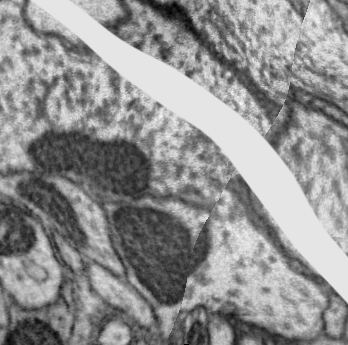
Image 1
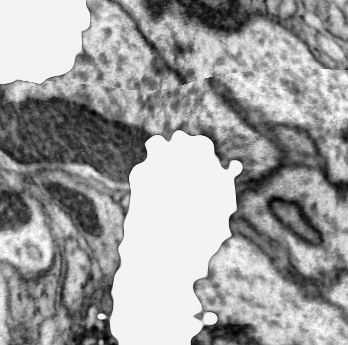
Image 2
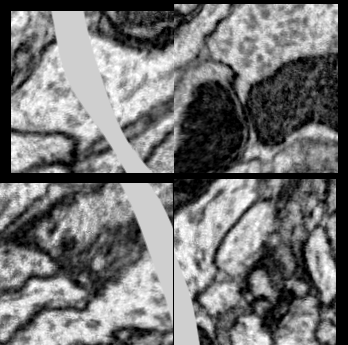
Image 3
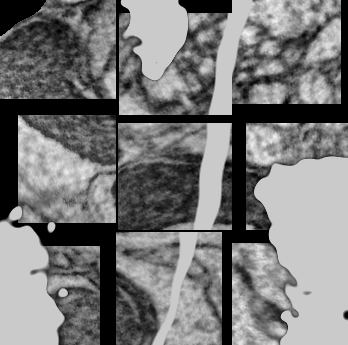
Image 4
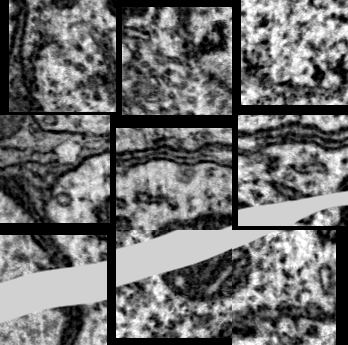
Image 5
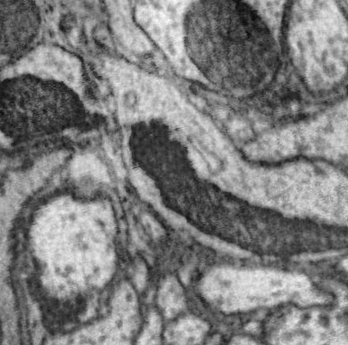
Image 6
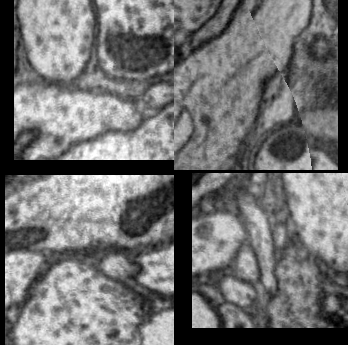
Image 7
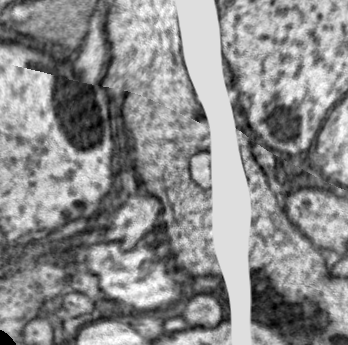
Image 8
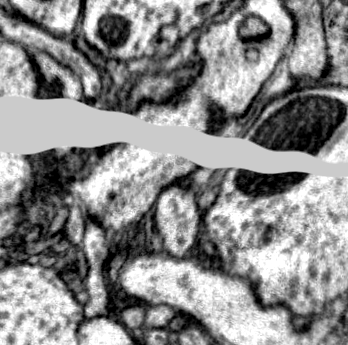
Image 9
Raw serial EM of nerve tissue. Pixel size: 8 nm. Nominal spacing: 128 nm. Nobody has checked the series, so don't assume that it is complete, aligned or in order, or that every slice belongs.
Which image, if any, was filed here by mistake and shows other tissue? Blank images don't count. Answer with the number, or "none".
5

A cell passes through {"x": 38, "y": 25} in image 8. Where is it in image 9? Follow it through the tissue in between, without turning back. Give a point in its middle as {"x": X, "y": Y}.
{"x": 309, "y": 61}

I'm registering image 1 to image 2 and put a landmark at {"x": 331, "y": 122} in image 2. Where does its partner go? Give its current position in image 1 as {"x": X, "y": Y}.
{"x": 339, "y": 90}

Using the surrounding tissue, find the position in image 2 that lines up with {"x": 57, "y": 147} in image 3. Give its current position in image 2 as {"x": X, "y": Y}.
{"x": 327, "y": 131}

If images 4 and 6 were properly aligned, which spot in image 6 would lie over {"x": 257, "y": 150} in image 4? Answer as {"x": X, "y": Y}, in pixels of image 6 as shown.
{"x": 165, "y": 240}

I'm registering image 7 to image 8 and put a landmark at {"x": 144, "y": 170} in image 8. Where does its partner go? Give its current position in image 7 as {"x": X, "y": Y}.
{"x": 221, "y": 162}

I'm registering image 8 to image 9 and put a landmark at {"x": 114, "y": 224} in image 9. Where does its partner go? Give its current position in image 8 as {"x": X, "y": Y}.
{"x": 194, "y": 246}

